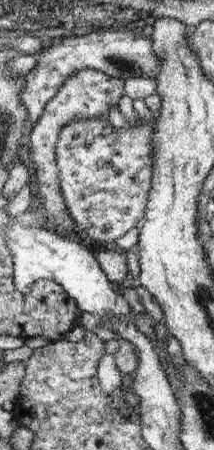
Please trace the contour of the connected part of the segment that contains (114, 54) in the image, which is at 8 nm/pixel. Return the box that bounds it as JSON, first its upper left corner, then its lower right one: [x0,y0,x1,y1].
[20,30,159,127]

